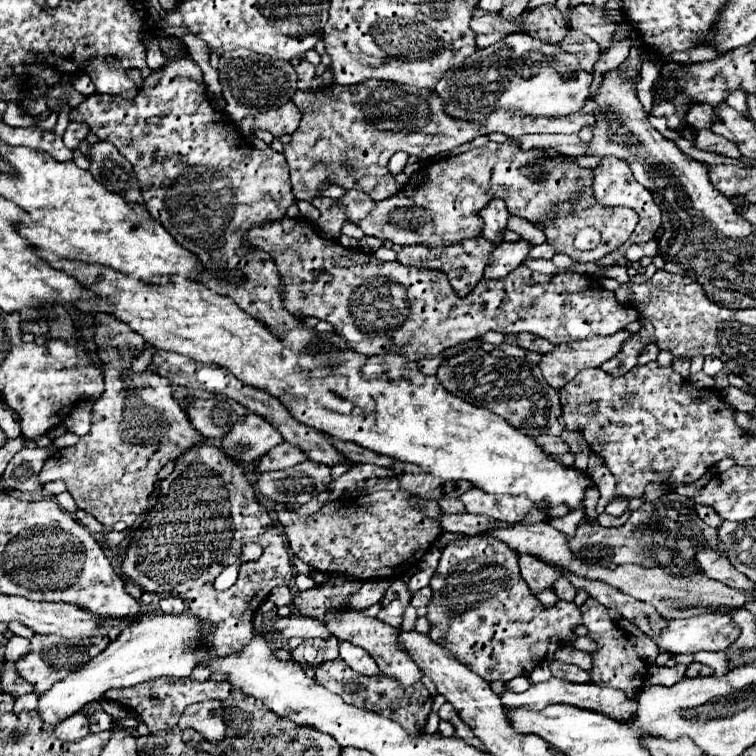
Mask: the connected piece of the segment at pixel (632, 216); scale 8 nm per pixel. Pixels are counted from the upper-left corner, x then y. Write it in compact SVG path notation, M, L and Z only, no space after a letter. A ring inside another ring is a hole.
M507 139L505 143L489 141L457 157L425 165L421 171L411 175L407 185L397 195L377 201L373 211L357 225L365 235L387 239L401 247L457 245L465 239L481 235L483 217L479 215L479 211L487 207L487 203L493 197L497 197L505 201L509 215L523 217L533 225L537 225L539 229L543 229L543 233L547 235L547 243L553 245L559 253L579 259L579 263L589 263L601 259L603 255L623 245L639 222L639 217L633 209L599 205L593 197L591 181L593 181L591 169L579 167L565 155L549 157L545 149L523 151L519 139ZM537 161L551 161L547 163L549 169L543 173L543 177L517 179L517 169L525 169L531 175L531 169L537 165ZM567 181L571 187L577 189L567 189ZM583 227L595 227L603 235L601 245L589 251L589 255L577 251L573 245L575 233Z

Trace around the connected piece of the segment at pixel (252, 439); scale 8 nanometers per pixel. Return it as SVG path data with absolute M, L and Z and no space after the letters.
M249 413L241 417L221 439L221 451L227 459L247 465L261 459L281 441L281 435L277 435L277 431L273 431L273 427L265 423L265 419Z

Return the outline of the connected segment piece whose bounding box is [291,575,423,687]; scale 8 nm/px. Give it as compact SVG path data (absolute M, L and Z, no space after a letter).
M333 575L329 577L327 583L323 585L315 585L313 589L307 589L307 591L297 591L291 605L293 605L293 611L303 615L303 617L311 617L311 619L319 619L323 621L325 625L331 627L331 633L341 639L341 641L349 641L357 647L363 647L365 651L371 653L371 657L377 661L379 669L385 673L385 675L393 675L397 681L405 683L405 687L421 681L421 671L417 671L419 667L413 663L413 659L409 659L407 651L403 651L403 647L399 645L397 641L397 635L399 631L379 619L373 619L373 617L367 617L363 611L353 611L347 607L347 601L353 593L357 593L361 589L363 581L361 579L353 579L351 575Z

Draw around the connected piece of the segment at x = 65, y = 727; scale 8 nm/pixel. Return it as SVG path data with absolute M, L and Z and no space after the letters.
M83 713L71 715L67 721L55 727L55 735L61 741L77 741L77 739L83 739L87 733L89 733L89 723Z

